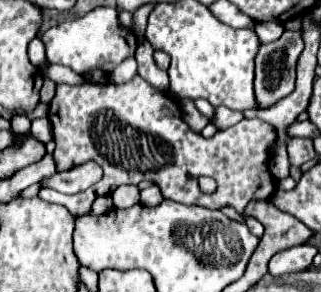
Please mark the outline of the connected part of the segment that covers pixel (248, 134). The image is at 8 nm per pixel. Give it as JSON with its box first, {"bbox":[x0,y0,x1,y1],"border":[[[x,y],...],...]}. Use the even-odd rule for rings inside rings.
{"bbox":[40,75,276,217],"border":[[[136,75],[128,83],[92,83],[86,81],[82,85],[56,85],[56,95],[50,103],[48,119],[54,129],[54,159],[56,159],[56,171],[68,171],[80,163],[96,161],[104,169],[104,177],[100,183],[90,187],[84,193],[78,195],[62,195],[54,189],[42,189],[40,199],[48,203],[64,205],[72,215],[80,217],[90,211],[92,203],[100,195],[110,195],[120,185],[138,185],[140,181],[152,181],[158,185],[164,193],[164,199],[172,199],[184,205],[200,205],[208,207],[212,211],[222,207],[232,207],[240,215],[244,213],[244,207],[252,201],[268,201],[274,193],[274,179],[268,169],[270,151],[276,141],[276,129],[262,119],[242,119],[234,127],[228,127],[226,131],[218,131],[216,137],[204,139],[200,133],[194,133],[188,123],[182,117],[182,109],[178,103],[174,103],[172,97],[164,95],[164,91],[154,89],[148,81],[144,81],[140,75]],[[198,177],[212,177],[218,185],[216,193],[204,195],[198,187]]]}

